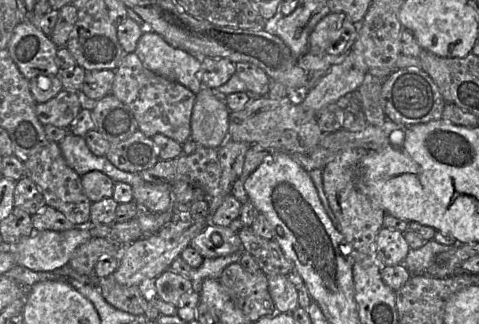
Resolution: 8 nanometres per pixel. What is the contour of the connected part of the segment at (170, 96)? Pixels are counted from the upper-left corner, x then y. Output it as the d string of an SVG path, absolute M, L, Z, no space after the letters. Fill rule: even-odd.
M135 52L127 53L114 71L111 94L130 108L138 130L152 138L163 134L184 144L191 137L191 116L196 94L180 83L149 70Z

